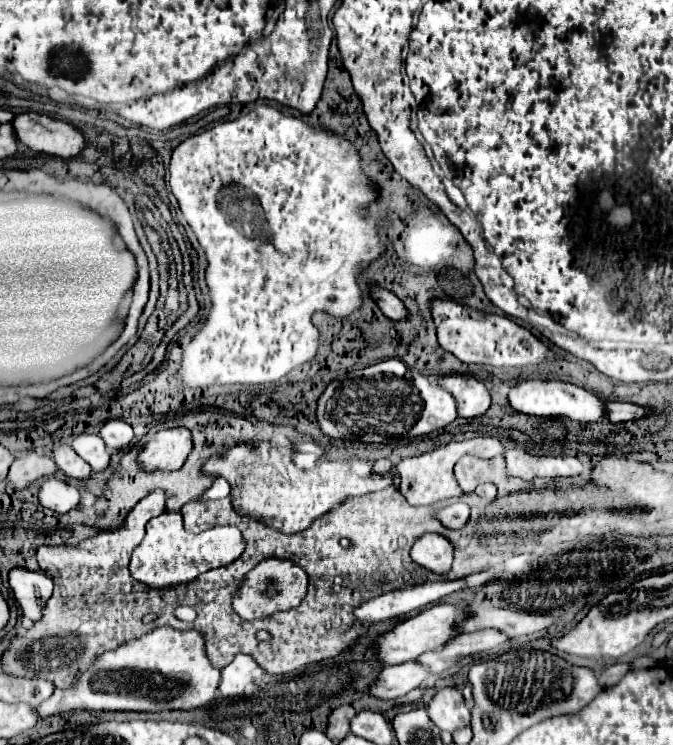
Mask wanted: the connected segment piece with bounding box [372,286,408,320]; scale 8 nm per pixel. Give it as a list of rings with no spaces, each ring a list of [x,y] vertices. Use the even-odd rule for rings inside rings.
[[[374,286],[372,290],[372,298],[374,302],[378,304],[378,308],[392,320],[404,320],[408,314],[406,314],[406,308],[404,304],[390,292],[390,290],[384,290],[380,286]]]

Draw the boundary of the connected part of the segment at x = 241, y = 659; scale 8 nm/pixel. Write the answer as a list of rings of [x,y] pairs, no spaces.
[[[238,654],[226,668],[222,668],[222,678],[220,678],[220,694],[222,696],[242,696],[252,684],[252,670],[256,670],[258,664],[246,656]]]

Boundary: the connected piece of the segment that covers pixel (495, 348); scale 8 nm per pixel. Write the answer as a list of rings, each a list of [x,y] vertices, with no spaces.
[[[430,300],[432,318],[436,324],[438,344],[466,364],[488,364],[488,366],[528,366],[544,360],[558,358],[544,342],[532,332],[518,326],[506,316],[486,314],[452,300]]]

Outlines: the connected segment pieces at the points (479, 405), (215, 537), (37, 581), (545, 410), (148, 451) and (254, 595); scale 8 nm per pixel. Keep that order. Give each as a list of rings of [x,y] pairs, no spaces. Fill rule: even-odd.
[[[440,376],[438,386],[448,390],[458,406],[458,416],[474,418],[490,408],[490,394],[486,386],[472,376]]]
[[[166,511],[146,524],[146,536],[132,554],[130,572],[132,578],[152,588],[166,588],[182,582],[190,582],[200,574],[234,562],[244,550],[244,540],[234,526],[216,526],[200,534],[188,534],[184,529],[180,512]]]
[[[26,568],[10,570],[8,578],[24,616],[32,622],[40,620],[42,610],[52,596],[52,578],[44,572],[30,572]]]
[[[520,380],[508,392],[508,402],[514,410],[532,416],[552,416],[552,418],[572,418],[578,422],[600,422],[604,420],[604,404],[600,398],[588,390],[562,380]]]
[[[186,428],[162,430],[140,452],[144,470],[178,470],[192,450],[192,438]]]
[[[262,560],[242,582],[240,590],[234,594],[234,610],[246,618],[246,620],[254,620],[254,618],[262,618],[262,616],[270,616],[274,612],[282,612],[288,610],[292,606],[298,606],[300,600],[306,596],[306,572],[300,570],[300,566],[296,566],[290,560]],[[276,588],[274,598],[268,598],[268,590]]]

